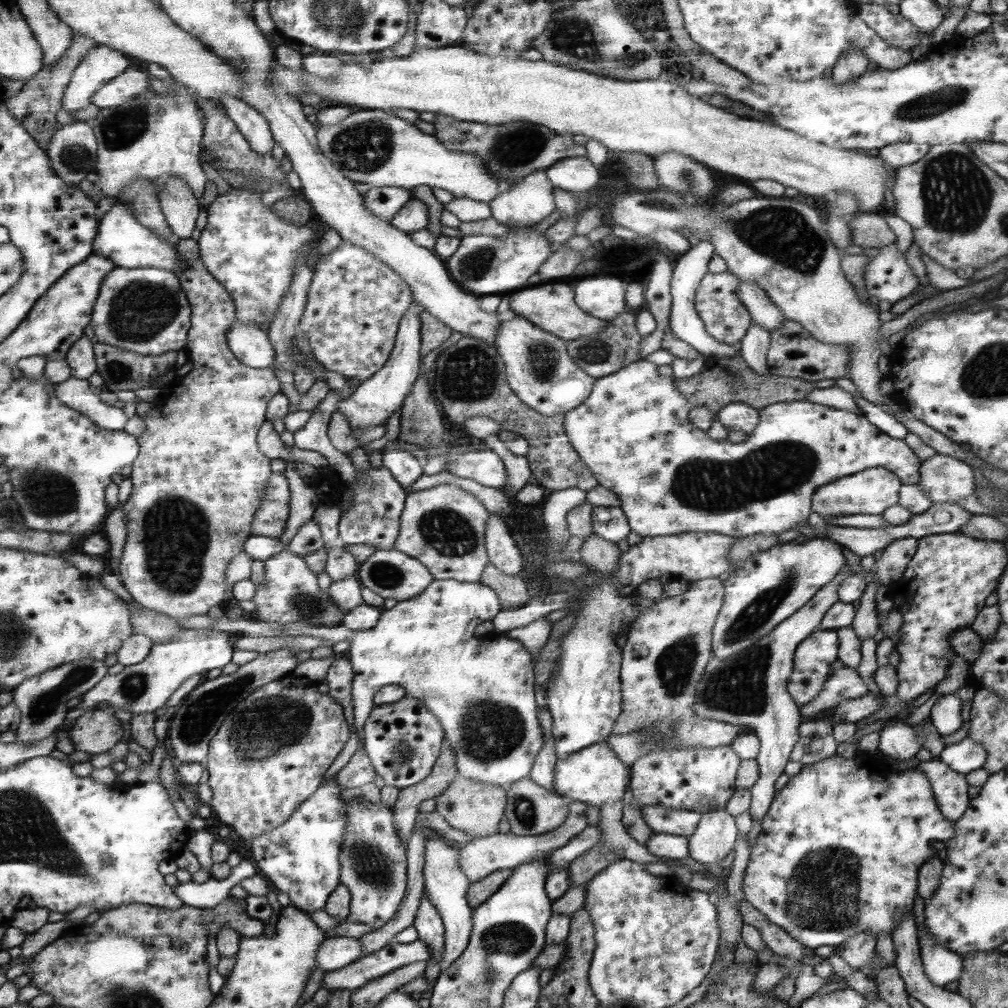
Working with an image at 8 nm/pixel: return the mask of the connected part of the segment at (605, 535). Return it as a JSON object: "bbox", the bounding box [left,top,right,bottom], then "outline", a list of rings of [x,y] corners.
{"bbox":[592,507,630,544],"outline":[[[592,507],[592,532],[599,539],[617,544],[618,541],[627,538],[630,530],[628,518],[625,518],[620,507]]]}

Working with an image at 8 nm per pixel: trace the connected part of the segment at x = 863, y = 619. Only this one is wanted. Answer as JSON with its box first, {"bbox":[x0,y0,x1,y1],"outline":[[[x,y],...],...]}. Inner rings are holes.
{"bbox":[850,573,879,640],"outline":[[[873,573],[859,597],[860,605],[856,609],[850,627],[854,630],[857,638],[867,640],[878,630],[878,621],[875,614],[875,594],[876,587],[879,585],[878,576]]]}

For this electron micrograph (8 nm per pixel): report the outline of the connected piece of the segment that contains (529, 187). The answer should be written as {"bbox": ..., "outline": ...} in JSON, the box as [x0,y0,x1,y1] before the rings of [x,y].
{"bbox":[489,170,555,226],"outline":[[[543,170],[517,179],[489,202],[490,217],[504,226],[533,225],[555,208],[553,186]]]}

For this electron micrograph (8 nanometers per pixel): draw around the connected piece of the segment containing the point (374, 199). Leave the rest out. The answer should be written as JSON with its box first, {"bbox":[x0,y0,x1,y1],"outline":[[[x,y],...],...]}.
{"bbox":[362,186,412,224],"outline":[[[379,186],[369,188],[362,197],[365,198],[366,207],[372,210],[373,214],[390,224],[390,218],[411,200],[412,195],[405,191],[405,188]]]}

